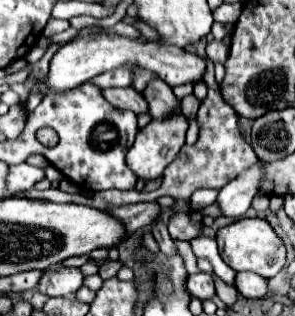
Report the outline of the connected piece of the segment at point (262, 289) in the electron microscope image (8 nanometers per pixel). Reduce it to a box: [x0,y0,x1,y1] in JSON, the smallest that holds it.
[235,272,267,298]

